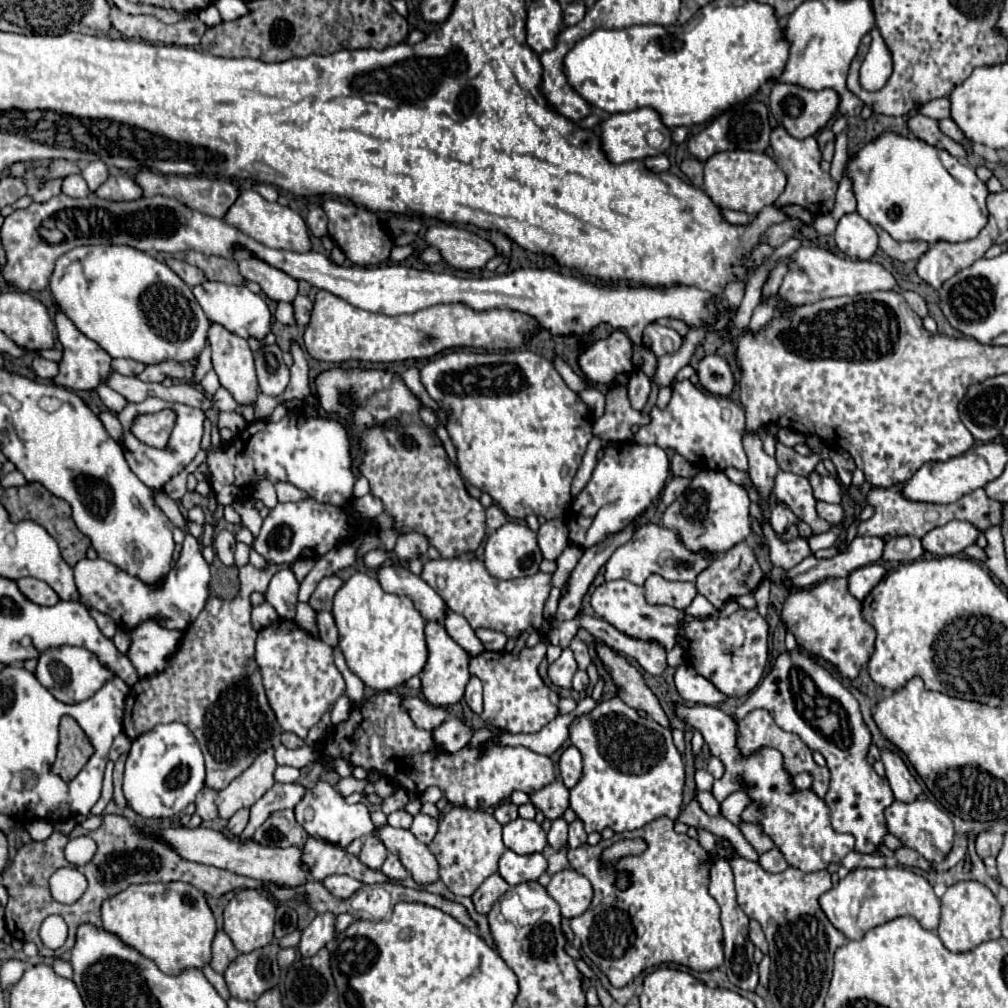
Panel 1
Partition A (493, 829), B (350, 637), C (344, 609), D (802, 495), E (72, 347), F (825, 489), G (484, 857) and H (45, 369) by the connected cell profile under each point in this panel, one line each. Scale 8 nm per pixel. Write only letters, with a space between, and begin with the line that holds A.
A G
B C
D
E
F
H

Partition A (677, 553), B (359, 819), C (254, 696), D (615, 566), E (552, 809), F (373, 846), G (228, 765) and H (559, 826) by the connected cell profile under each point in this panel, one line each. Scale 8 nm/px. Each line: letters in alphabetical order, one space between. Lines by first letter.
A D
B
C G
E
F
H

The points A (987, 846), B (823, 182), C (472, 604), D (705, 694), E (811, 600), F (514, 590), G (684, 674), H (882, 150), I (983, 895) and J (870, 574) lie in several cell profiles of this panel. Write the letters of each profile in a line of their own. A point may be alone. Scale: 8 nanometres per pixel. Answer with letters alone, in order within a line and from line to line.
A
B
C F
D G
E
H
I
J

